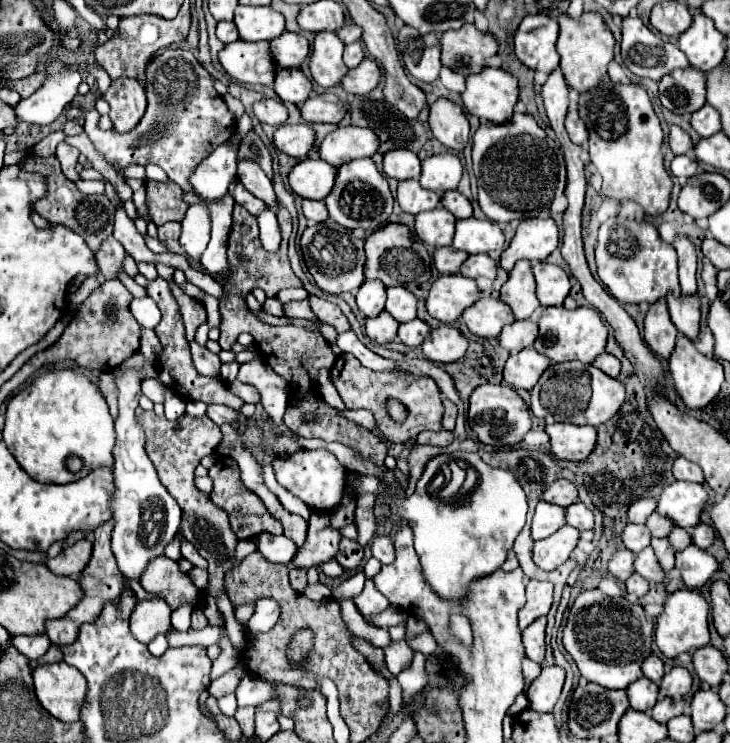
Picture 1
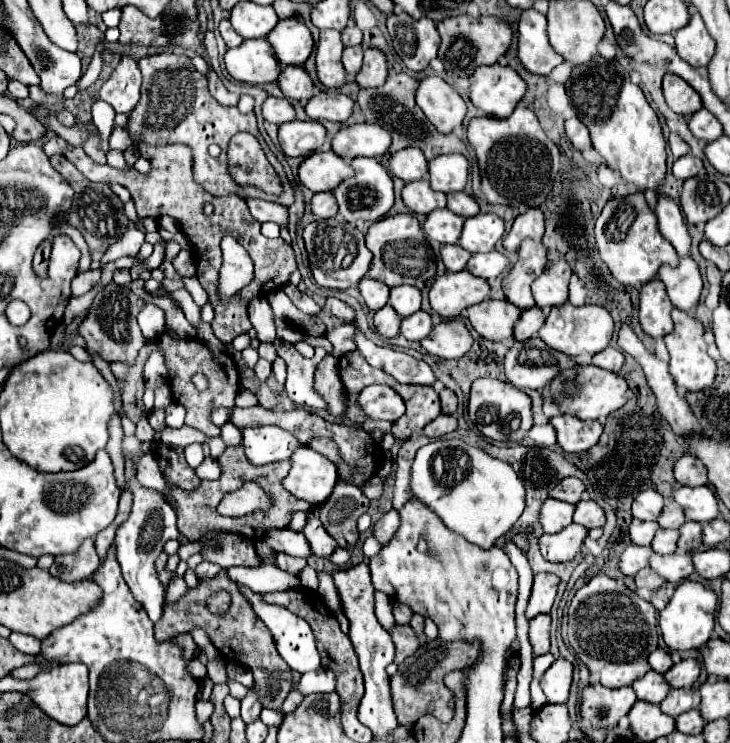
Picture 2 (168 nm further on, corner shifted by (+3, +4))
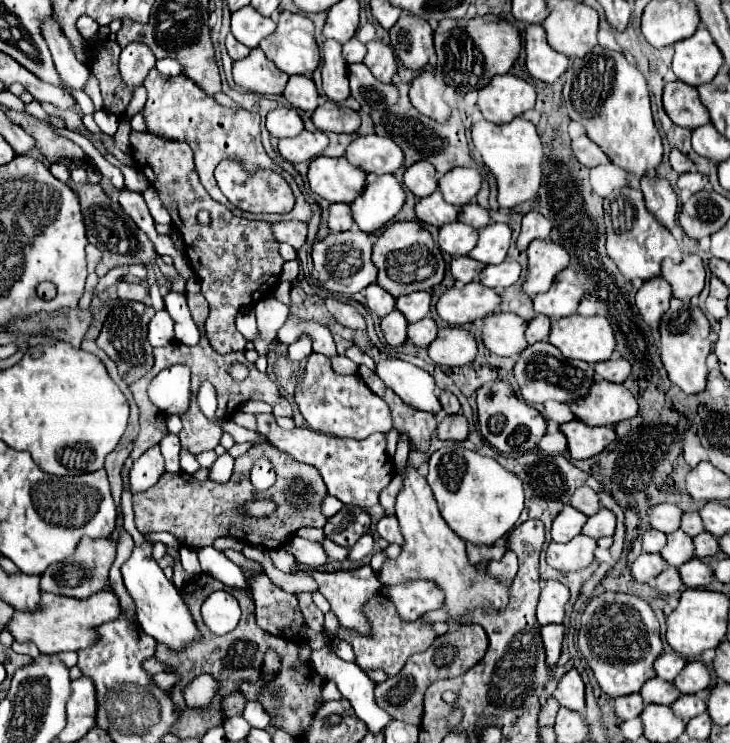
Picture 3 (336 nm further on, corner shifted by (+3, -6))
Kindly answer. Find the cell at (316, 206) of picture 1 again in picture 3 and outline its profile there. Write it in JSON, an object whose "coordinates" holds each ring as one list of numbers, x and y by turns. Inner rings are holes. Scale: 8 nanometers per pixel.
{"coordinates":[[330,204,330,208,328,208,328,228,332,232,350,230,352,224,354,224,354,220,350,216,348,204]]}

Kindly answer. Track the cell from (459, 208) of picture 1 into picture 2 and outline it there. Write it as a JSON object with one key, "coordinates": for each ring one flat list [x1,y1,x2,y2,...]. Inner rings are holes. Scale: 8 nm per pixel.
{"coordinates":[[450,192,448,194,448,208,454,210,458,216,464,216,464,218,470,218,470,216,480,212,478,202,466,192]]}

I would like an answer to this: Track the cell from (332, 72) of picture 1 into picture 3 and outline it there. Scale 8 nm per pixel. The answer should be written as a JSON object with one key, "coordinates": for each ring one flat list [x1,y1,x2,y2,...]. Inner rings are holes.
{"coordinates":[[326,40,322,48,322,88,332,102,342,102,350,96,348,64,342,58,342,44]]}

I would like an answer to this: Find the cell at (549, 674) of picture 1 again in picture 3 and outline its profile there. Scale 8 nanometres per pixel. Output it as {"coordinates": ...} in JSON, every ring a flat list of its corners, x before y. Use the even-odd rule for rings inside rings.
{"coordinates":[[568,670,562,680,558,682,556,690,554,690,554,700,570,710,576,712,584,712,584,682,578,674,578,670]]}

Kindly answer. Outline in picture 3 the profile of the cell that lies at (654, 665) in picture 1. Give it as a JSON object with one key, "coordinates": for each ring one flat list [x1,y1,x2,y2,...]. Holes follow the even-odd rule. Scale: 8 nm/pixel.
{"coordinates":[[670,652,670,654,660,654,660,658,656,658,654,662,654,670,656,670,656,676,658,678,664,678,668,682,672,682,680,670,686,666,686,658,682,658,680,654,676,652]]}

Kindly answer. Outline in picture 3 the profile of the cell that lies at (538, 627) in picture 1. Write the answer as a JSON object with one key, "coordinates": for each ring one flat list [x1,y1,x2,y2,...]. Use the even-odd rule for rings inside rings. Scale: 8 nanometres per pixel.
{"coordinates":[[546,624,540,628,544,650,546,650,546,664,550,668,556,666,560,658,560,648,562,648,562,636,564,636,564,626,562,624]]}

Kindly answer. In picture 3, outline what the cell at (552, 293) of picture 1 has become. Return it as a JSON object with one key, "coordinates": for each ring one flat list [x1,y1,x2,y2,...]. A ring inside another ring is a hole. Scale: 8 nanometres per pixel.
{"coordinates":[[566,268,556,276,548,292,534,296,534,312,544,314,548,318,572,316,576,312,582,294,584,294,582,282,576,278,572,270]]}

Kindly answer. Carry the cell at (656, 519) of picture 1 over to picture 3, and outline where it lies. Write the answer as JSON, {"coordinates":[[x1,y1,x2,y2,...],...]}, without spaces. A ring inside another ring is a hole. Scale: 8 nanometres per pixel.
{"coordinates":[[690,512,690,514,682,514,682,522,680,522,680,530,688,536,696,536,700,534,702,528,702,520,698,516,698,512]]}

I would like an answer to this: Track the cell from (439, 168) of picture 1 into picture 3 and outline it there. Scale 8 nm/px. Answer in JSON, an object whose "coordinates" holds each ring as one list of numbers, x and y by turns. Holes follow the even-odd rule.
{"coordinates":[[454,168,438,180,438,190,442,192,446,202,454,206,464,206,476,196,476,192,480,190,480,184,482,184,482,176,478,170]]}

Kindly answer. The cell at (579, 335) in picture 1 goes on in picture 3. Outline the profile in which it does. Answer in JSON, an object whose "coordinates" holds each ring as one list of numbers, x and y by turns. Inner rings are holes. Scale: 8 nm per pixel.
{"coordinates":[[578,314,552,322,548,342,554,344,566,358,590,364,608,360,616,346,614,330,604,316,586,318]]}

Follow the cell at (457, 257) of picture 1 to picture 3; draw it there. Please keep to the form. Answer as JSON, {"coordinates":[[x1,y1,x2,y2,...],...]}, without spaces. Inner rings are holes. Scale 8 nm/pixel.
{"coordinates":[[454,256,450,262,450,272,458,284,474,282,482,268,484,268,484,264,472,260,470,256]]}

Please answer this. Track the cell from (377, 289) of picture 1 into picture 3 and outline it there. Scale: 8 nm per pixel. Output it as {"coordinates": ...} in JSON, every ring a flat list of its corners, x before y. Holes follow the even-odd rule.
{"coordinates":[[370,284,366,290,364,290,364,296,366,296,366,306,370,312,374,312,378,318,384,318,386,314,390,314,394,310,394,304,396,300,386,292,382,290,378,284]]}

